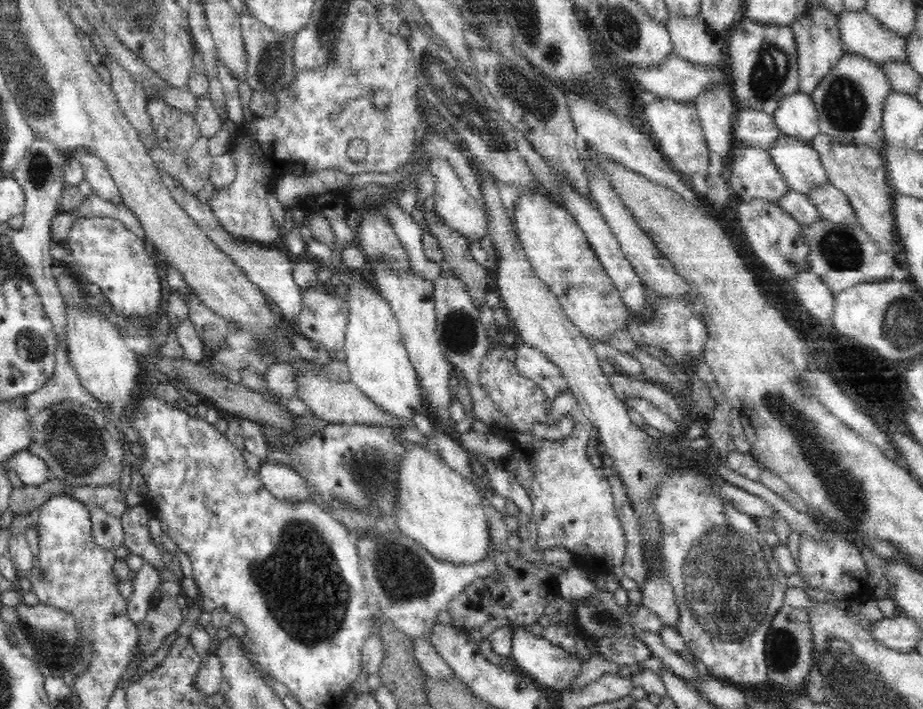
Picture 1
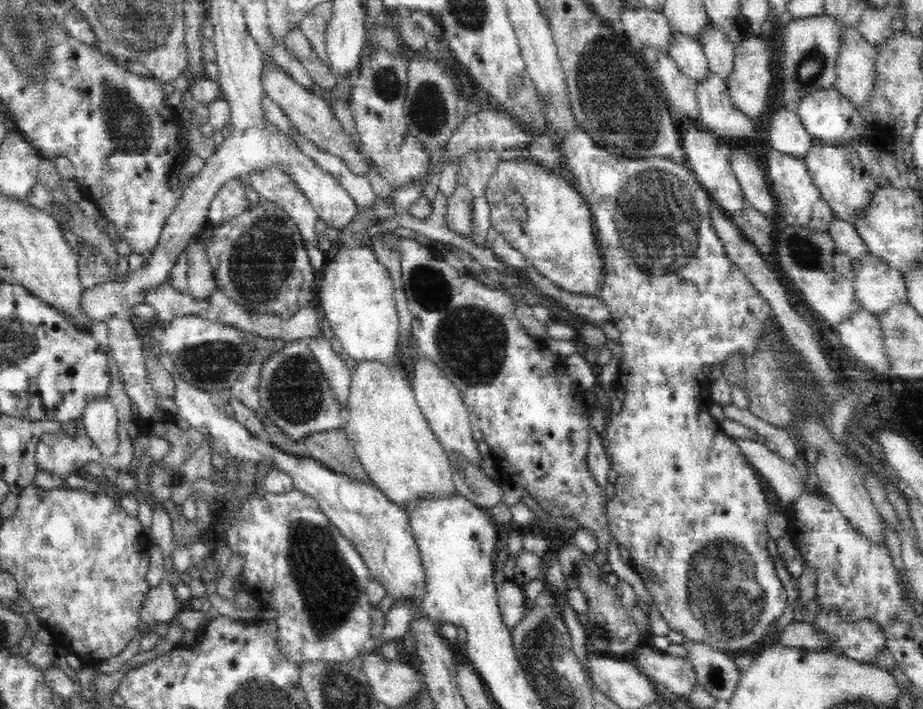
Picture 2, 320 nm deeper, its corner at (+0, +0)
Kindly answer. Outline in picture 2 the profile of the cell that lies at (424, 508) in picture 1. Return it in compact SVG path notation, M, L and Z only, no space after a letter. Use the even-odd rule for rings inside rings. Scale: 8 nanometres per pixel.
M362 363L352 375L347 405L349 421L344 429L362 463L364 473L368 475L369 482L380 489L406 517L415 515L419 506L426 501L451 501L459 495L448 466L447 452L442 449L422 416L401 364Z

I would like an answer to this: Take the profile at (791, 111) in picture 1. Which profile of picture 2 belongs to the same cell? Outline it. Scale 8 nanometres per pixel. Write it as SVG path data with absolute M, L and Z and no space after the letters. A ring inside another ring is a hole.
M833 86L803 96L795 112L800 117L802 127L815 141L846 145L850 136L864 133L864 128L860 126L860 117L854 113L849 98Z

